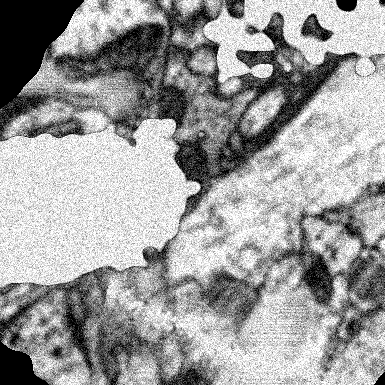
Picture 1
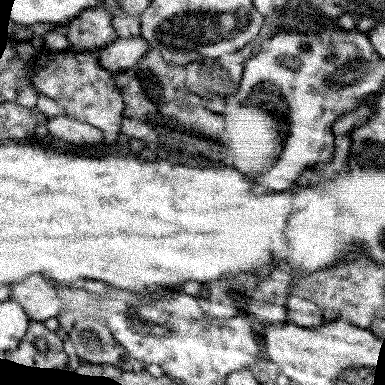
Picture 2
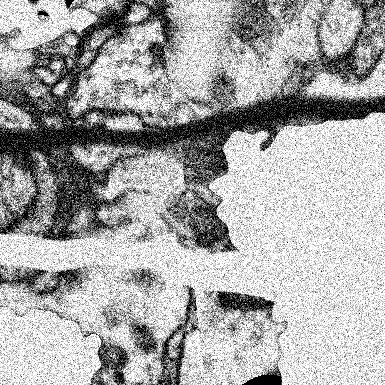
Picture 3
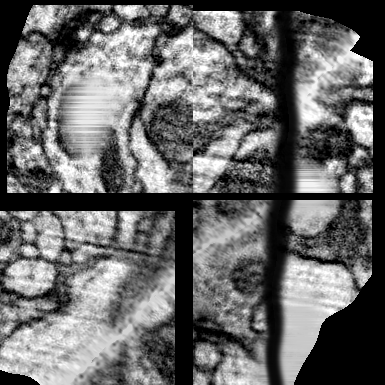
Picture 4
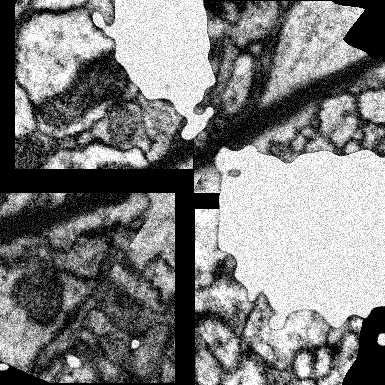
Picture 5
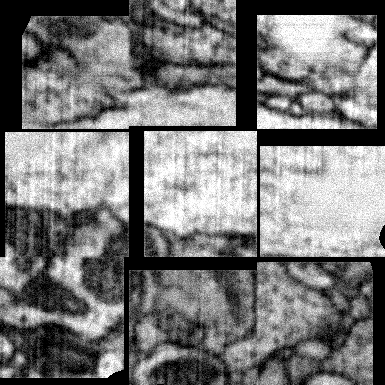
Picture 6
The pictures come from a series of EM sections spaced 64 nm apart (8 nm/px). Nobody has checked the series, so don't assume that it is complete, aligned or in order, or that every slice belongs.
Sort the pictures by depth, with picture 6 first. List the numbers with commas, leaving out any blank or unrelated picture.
6, 2, 5, 1, 3, 4

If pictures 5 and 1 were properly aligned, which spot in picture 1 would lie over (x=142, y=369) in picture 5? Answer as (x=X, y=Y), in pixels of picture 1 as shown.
(x=102, y=373)

